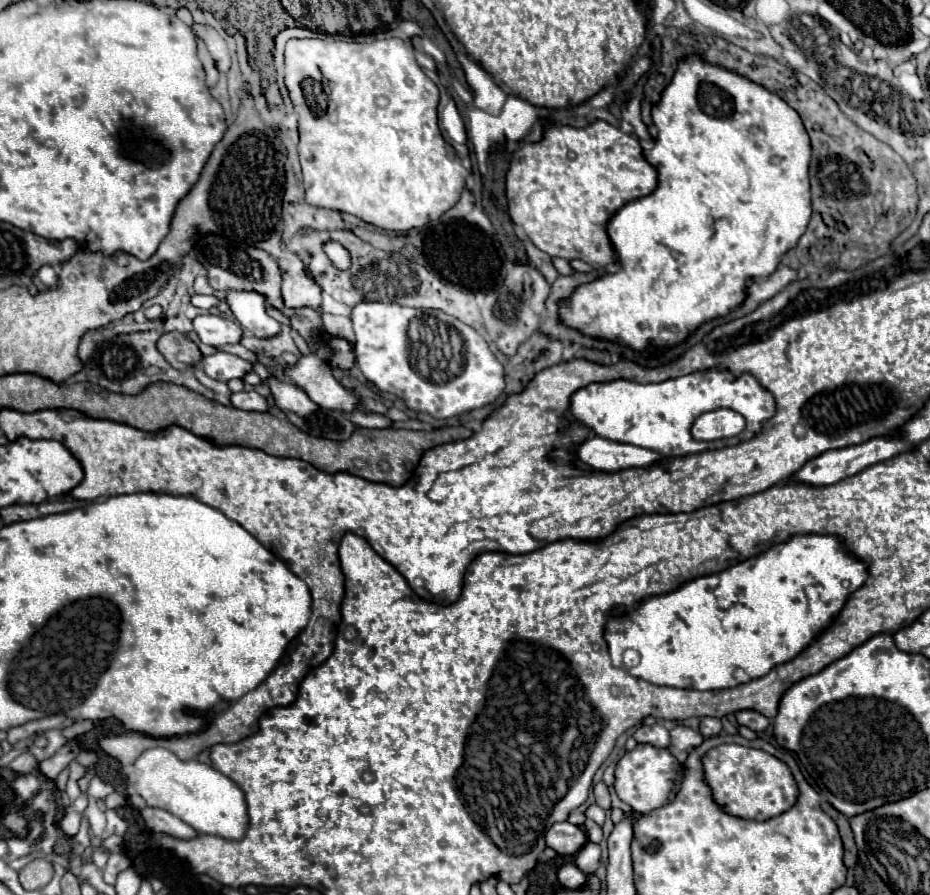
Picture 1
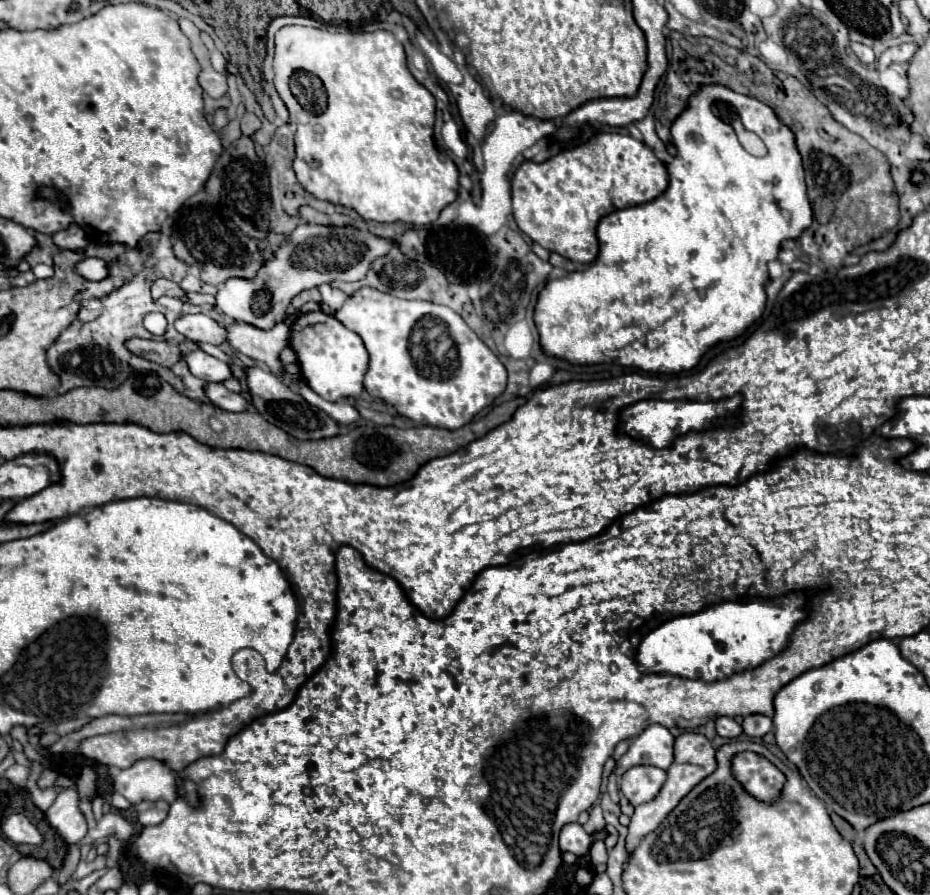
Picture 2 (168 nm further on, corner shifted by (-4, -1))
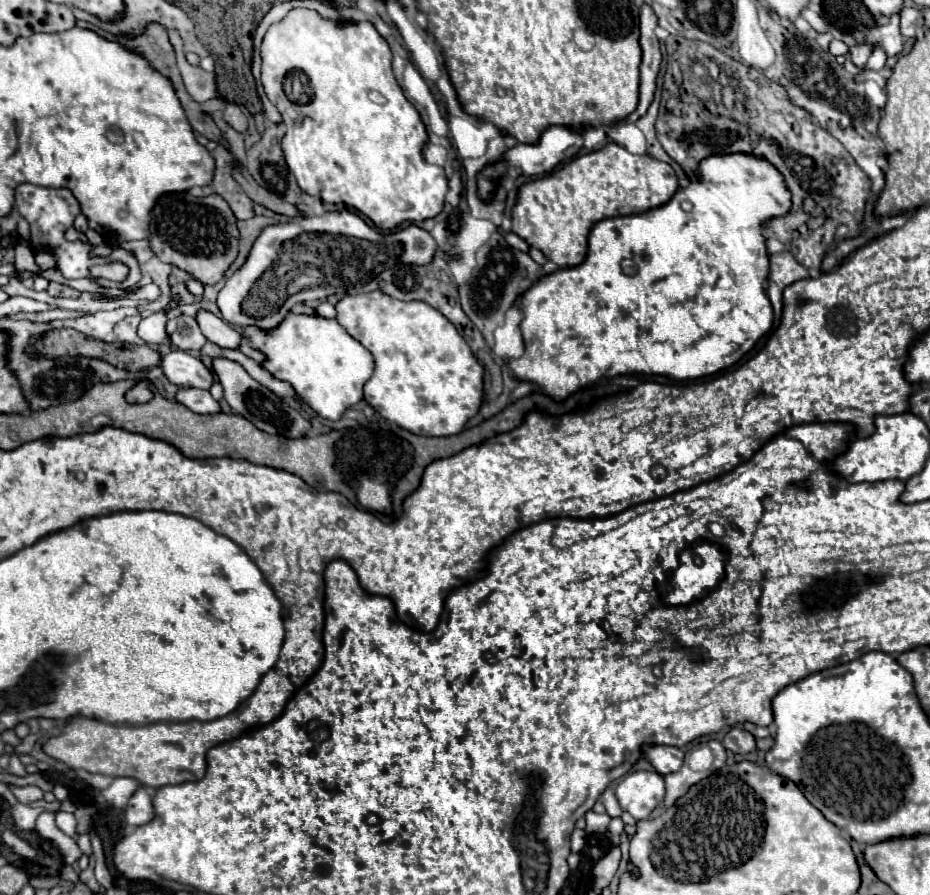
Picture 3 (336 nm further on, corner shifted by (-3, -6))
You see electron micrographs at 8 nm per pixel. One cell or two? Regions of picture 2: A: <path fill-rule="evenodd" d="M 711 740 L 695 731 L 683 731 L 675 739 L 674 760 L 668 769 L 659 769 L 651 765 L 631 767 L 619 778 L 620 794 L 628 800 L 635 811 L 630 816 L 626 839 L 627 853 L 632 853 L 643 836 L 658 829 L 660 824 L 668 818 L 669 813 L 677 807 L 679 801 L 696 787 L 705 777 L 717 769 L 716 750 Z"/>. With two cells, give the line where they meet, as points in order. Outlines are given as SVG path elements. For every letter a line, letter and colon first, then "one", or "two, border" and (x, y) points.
A: two, border (666, 770), (664, 782), (658, 793), (650, 800), (635, 807)

